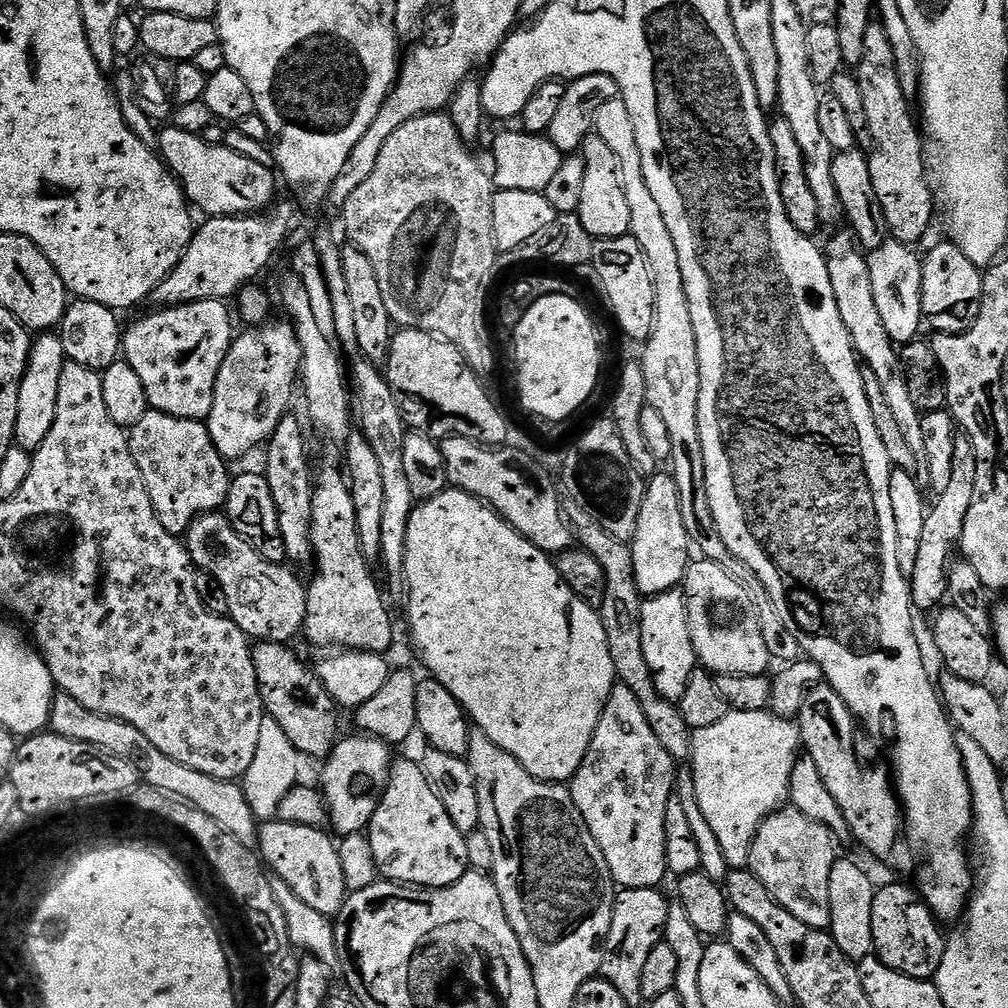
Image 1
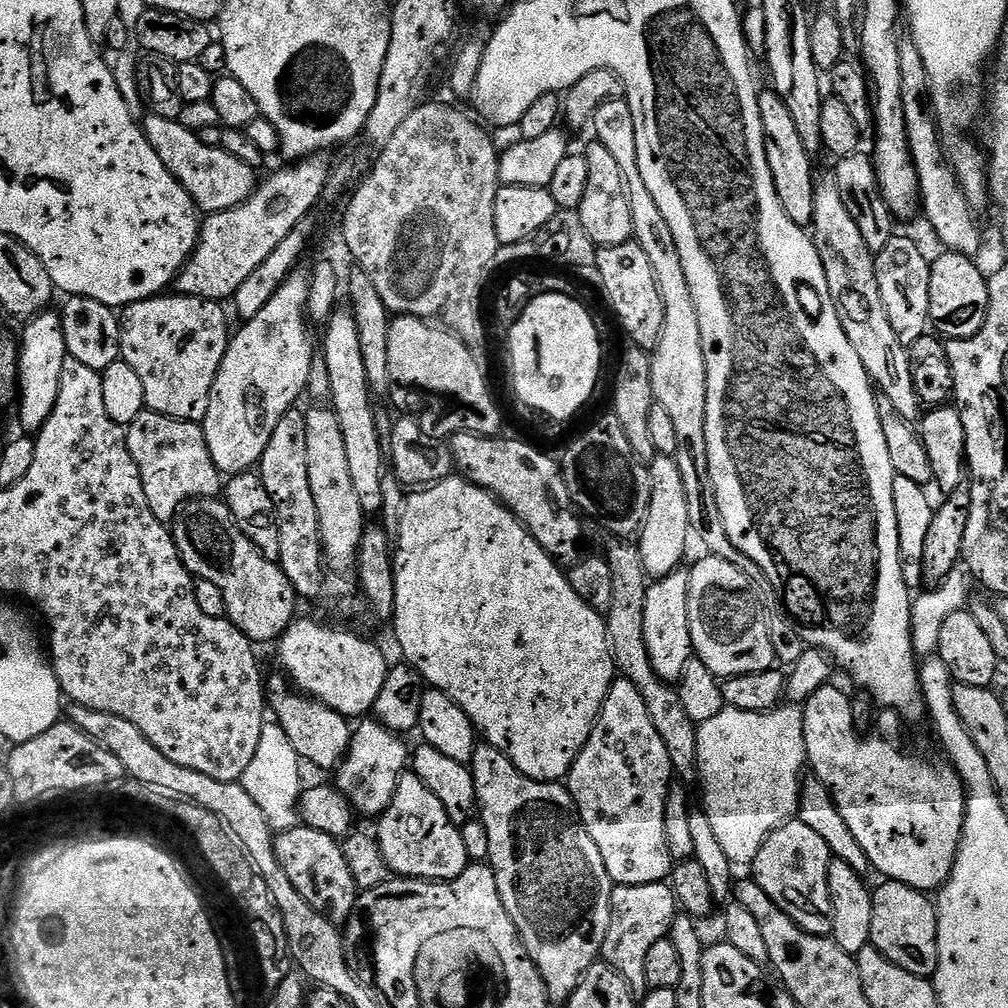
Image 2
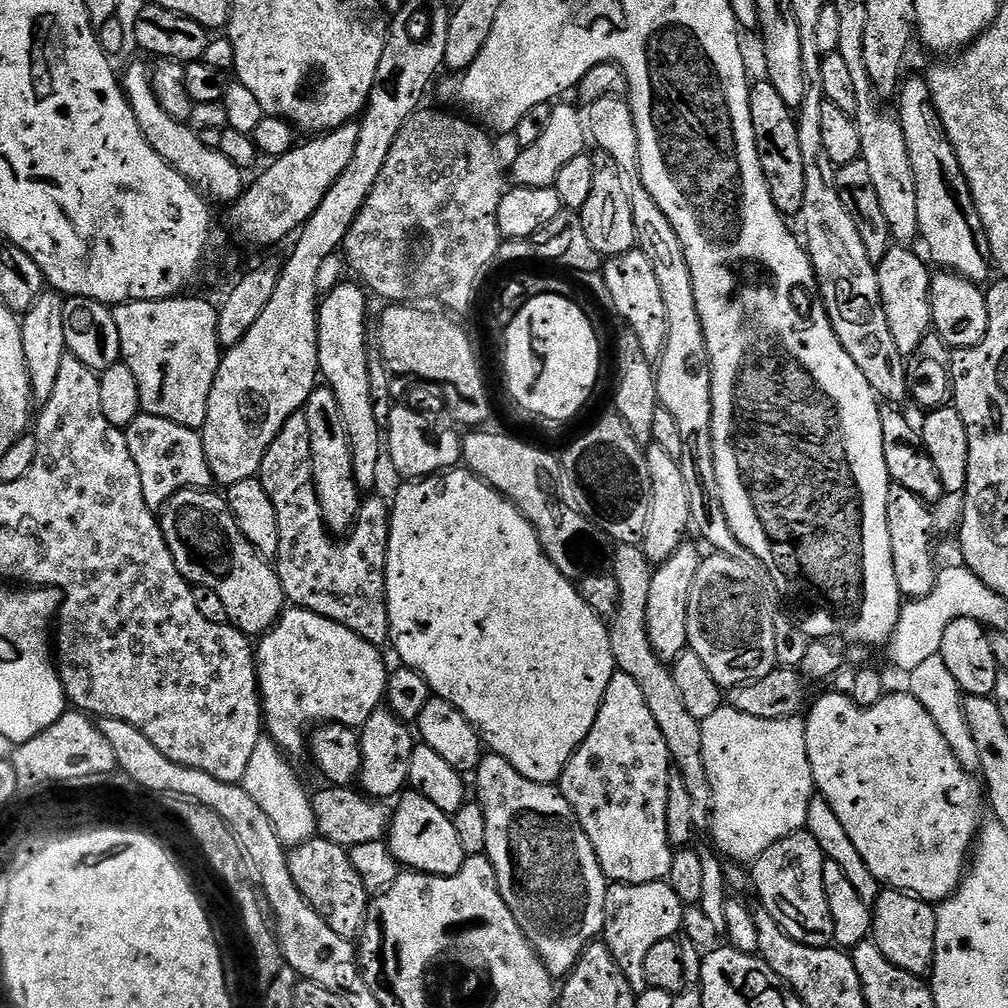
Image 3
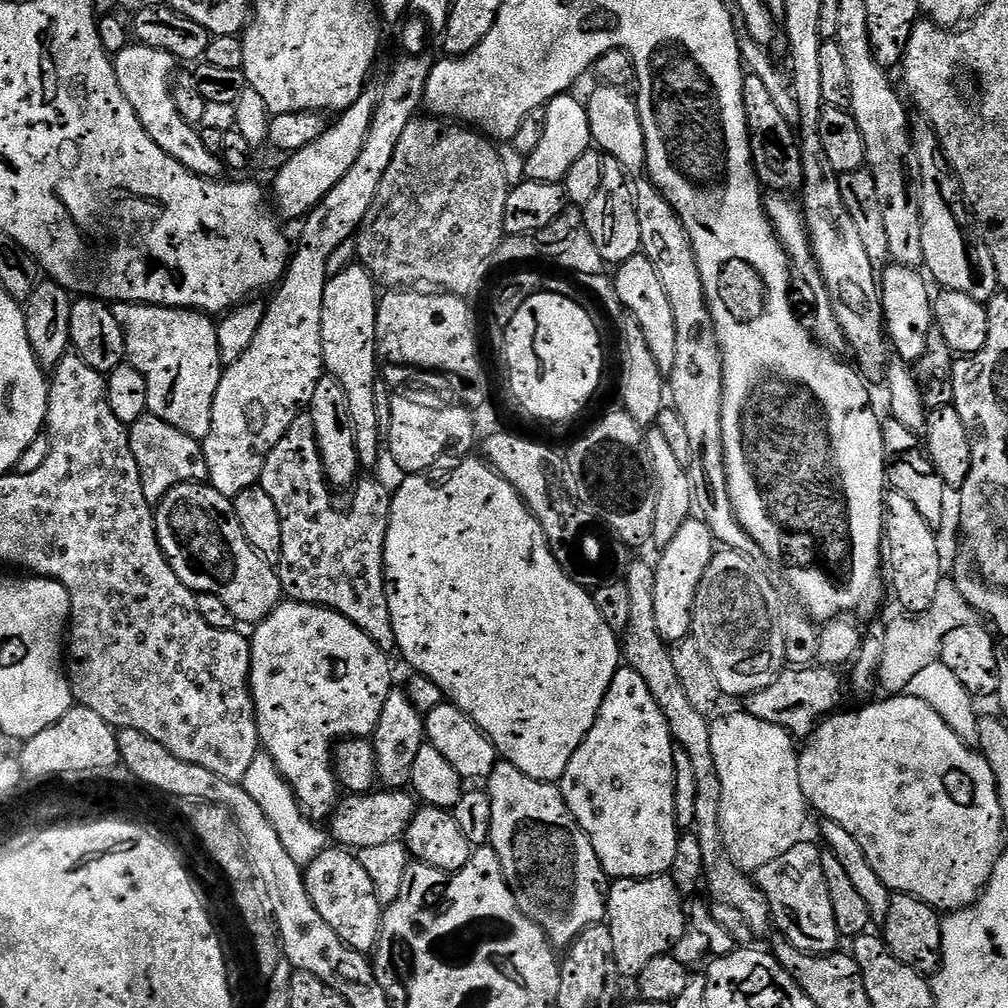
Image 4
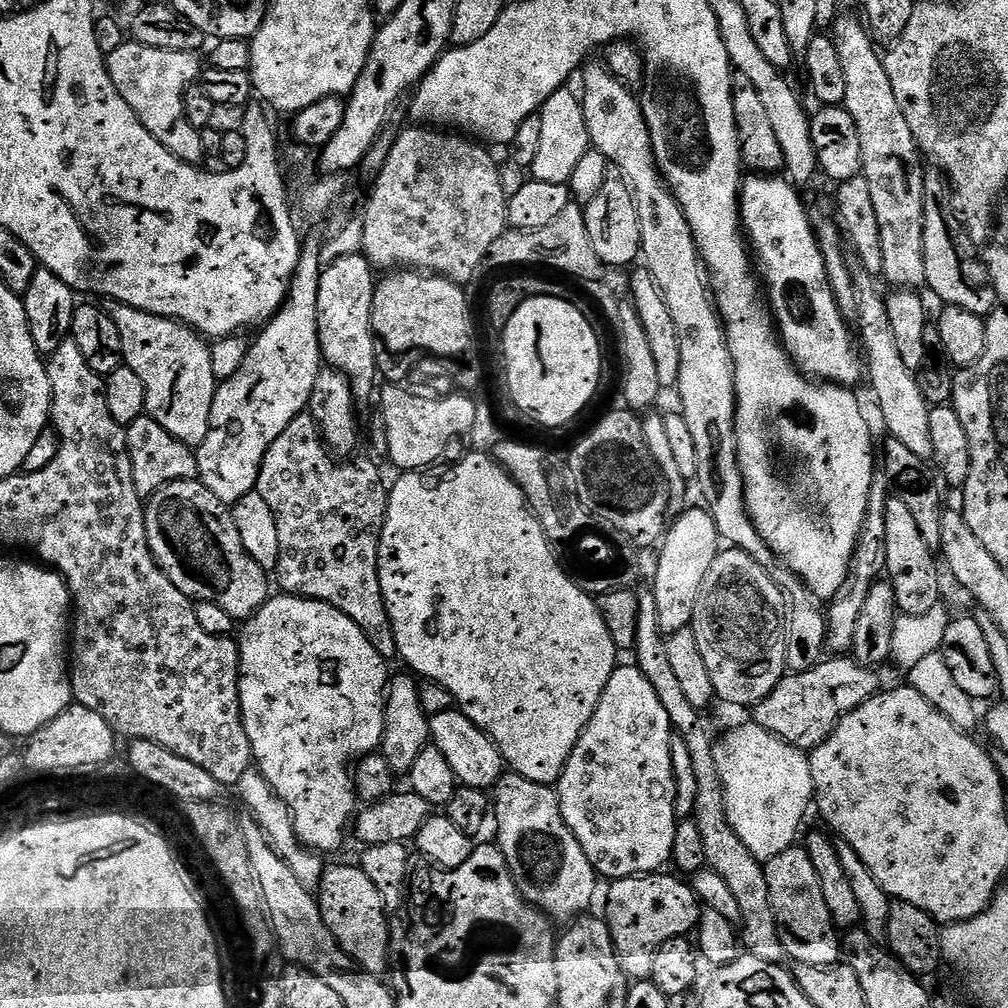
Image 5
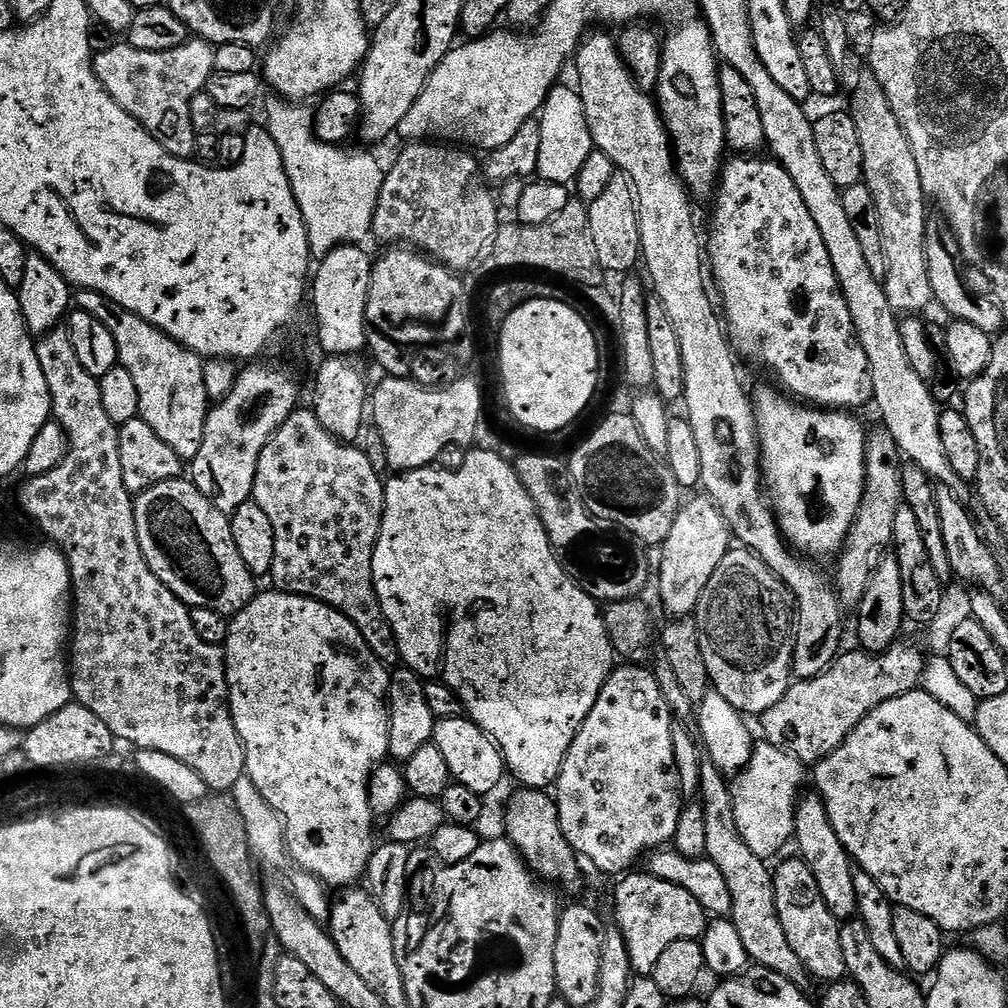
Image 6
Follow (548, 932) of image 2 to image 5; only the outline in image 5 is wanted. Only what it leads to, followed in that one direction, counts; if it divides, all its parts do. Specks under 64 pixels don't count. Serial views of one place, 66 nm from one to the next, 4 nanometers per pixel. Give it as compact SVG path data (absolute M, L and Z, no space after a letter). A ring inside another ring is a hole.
M509 771L501 776L494 789L494 824L495 820L495 843L506 858L508 873L532 907L539 908L553 921L564 920L563 922L571 922L591 909L588 907L596 896L598 877L590 858L586 858L586 850L582 850L578 838L574 838L570 826L566 826L562 818L560 797L555 787L530 782L530 778L522 778L517 772Z

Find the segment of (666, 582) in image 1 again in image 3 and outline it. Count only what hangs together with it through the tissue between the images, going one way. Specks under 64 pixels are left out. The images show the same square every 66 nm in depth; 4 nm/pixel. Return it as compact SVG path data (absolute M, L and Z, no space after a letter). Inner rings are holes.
M649 444L646 449L648 465L650 466L650 490L652 501L650 502L650 518L646 522L646 530L642 537L642 547L646 558L653 566L659 566L675 554L680 545L685 543L687 532L690 532L692 515L690 514L690 490L686 487L686 477L682 474L679 460L670 458L666 450L657 444Z

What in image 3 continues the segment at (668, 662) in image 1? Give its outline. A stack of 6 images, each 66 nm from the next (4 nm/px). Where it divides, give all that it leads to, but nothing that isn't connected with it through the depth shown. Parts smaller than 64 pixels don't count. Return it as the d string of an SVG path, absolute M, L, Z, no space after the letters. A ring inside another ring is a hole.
M685 542L670 559L653 571L650 603L646 609L646 628L650 634L650 644L665 662L678 659L688 648L686 618L690 606L690 590L694 586L695 576L698 575L701 559L702 552L699 552L691 542Z

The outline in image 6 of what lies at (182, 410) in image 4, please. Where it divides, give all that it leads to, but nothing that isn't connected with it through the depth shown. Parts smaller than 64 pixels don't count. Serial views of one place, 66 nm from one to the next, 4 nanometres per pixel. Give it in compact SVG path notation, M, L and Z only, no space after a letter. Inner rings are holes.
M77 291L74 304L79 311L94 314L94 318L98 318L98 322L102 322L102 326L114 334L120 355L119 367L130 370L138 385L139 419L145 420L150 430L154 430L154 434L158 434L158 438L162 438L162 442L166 442L181 460L191 462L198 450L202 450L210 407L206 394L204 360L197 352L182 346L162 330L150 326L150 322L130 314L118 306L118 302L102 294Z

